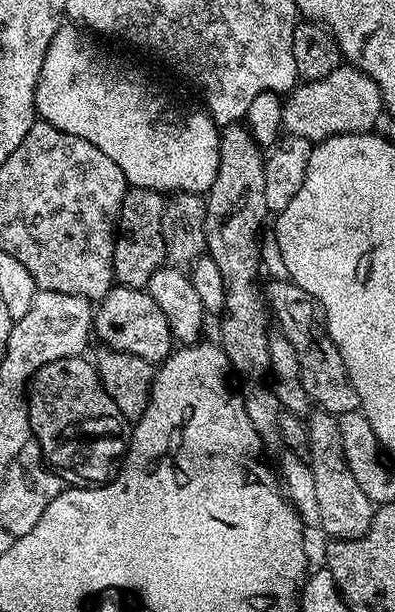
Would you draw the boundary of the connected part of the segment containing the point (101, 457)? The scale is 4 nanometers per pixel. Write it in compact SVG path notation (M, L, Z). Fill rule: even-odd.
M70 356L69 358L61 358L57 362L49 362L45 366L41 366L41 370L37 370L34 376L29 381L29 399L27 401L27 413L29 414L29 422L31 423L31 434L34 443L38 444L43 452L43 458L51 465L52 468L60 473L67 474L70 470L73 475L80 476L80 481L86 482L91 486L106 484L109 477L120 467L121 461L127 454L127 445L129 443L129 421L123 417L121 410L117 410L113 398L106 390L103 389L103 384L99 380L99 373L95 370L95 365L90 359L83 356Z

